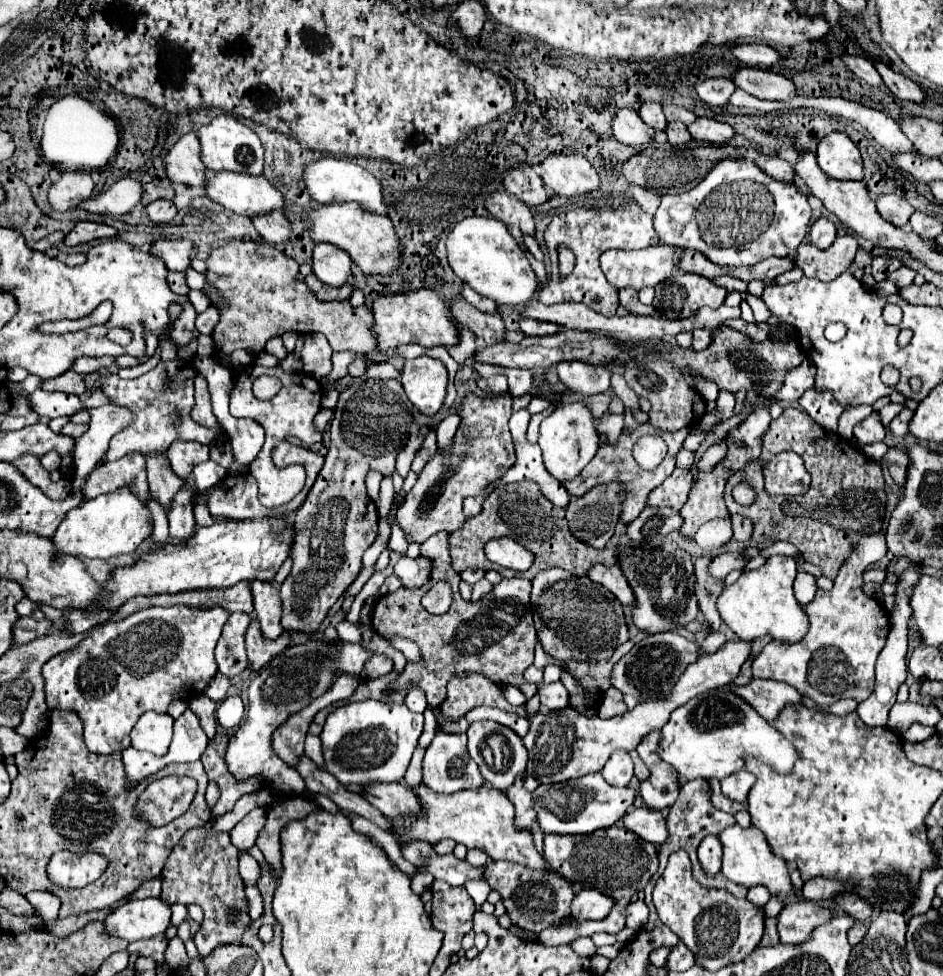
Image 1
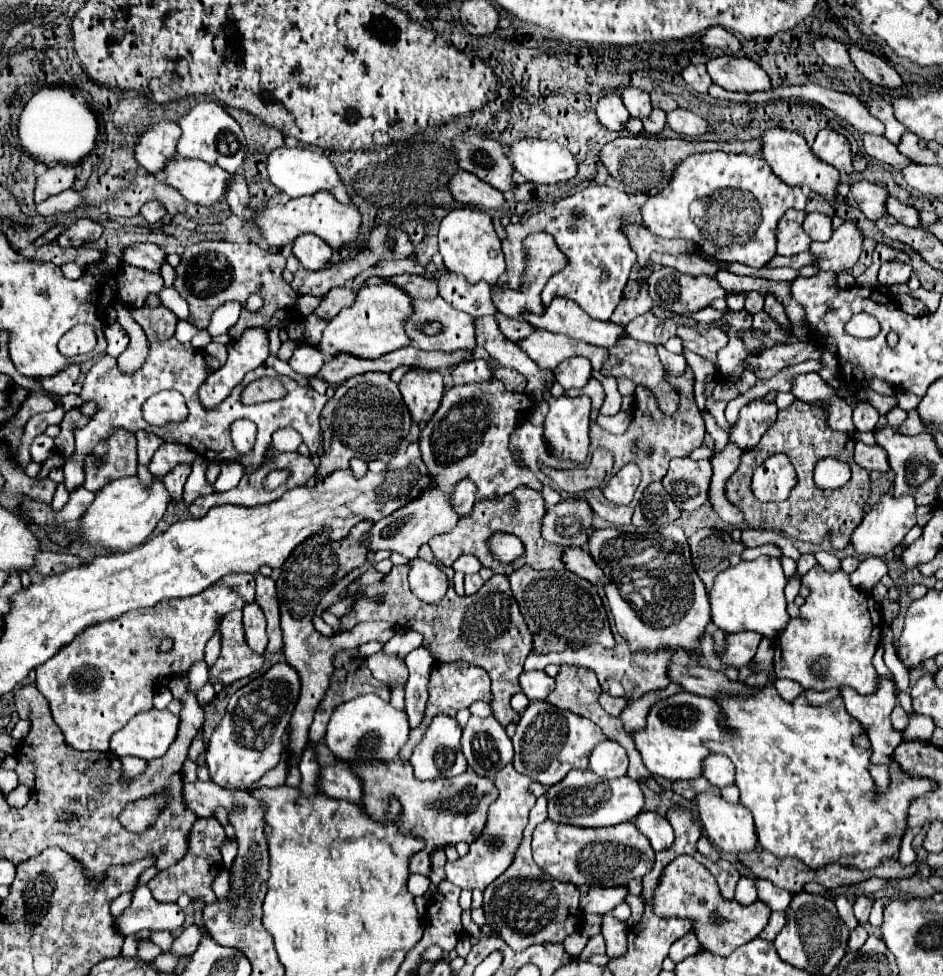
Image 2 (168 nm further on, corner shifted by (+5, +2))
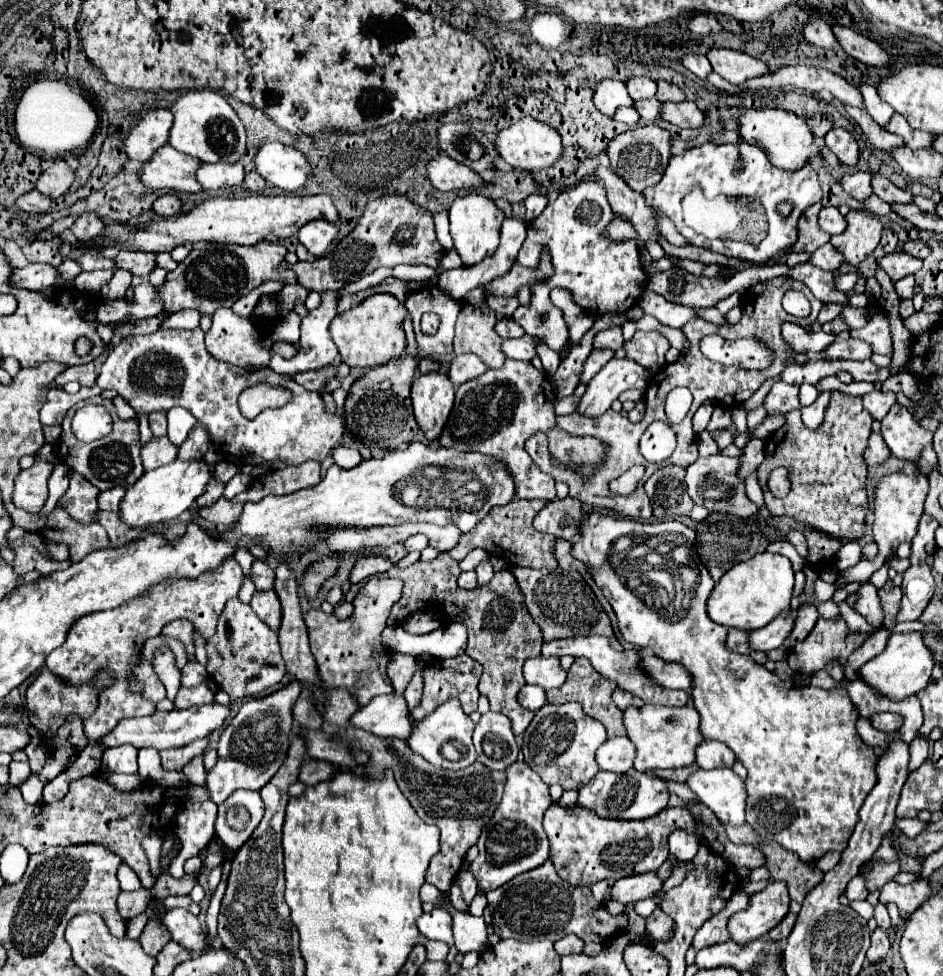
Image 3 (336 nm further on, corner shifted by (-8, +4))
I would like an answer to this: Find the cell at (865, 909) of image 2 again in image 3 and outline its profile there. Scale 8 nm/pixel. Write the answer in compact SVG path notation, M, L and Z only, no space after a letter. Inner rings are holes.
M879 903L879 905L875 907L875 919L877 919L877 925L879 925L883 931L887 931L887 929L891 927L889 913L887 913L887 907L885 907L883 903Z

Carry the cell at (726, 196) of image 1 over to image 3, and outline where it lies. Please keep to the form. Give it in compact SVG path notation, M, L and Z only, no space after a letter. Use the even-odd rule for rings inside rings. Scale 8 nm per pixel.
M711 142L703 143L699 147L691 147L681 155L673 155L665 167L665 177L653 187L653 205L659 207L677 227L677 231L695 247L703 247L727 257L737 257L741 261L751 261L759 263L763 259L769 259L775 255L779 249L791 247L797 241L797 221L809 209L813 203L821 201L821 185L817 181L817 171L813 165L803 165L801 169L795 171L785 171L777 169L769 163L765 151L755 145L747 143L725 143L725 145L713 145ZM693 189L701 189L705 195L697 195L689 199L689 209L687 215L691 215L691 223L701 229L699 233L683 223L683 213L681 213L681 201L683 195L689 195ZM779 201L791 201L795 207L789 217L781 217L777 213L777 203Z

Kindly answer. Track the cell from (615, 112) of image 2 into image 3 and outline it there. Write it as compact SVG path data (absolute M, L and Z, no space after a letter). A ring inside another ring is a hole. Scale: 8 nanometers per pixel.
M601 79L595 85L595 91L593 91L593 103L595 103L595 107L603 115L611 117L617 107L631 107L633 105L633 99L629 97L627 87L625 87L623 81Z

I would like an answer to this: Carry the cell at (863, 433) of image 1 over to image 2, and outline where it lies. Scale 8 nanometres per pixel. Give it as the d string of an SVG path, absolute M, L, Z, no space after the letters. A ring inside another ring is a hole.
M858 403L856 409L854 409L852 421L854 421L856 431L864 433L864 431L874 431L874 427L876 427L876 423L878 423L878 417L880 417L880 413L878 413L872 405L868 405L868 403Z

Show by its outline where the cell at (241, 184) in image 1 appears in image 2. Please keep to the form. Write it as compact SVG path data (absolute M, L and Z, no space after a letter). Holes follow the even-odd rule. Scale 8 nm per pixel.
M174 159L166 165L168 185L176 187L188 201L214 207L226 199L232 175L218 165L196 159Z

